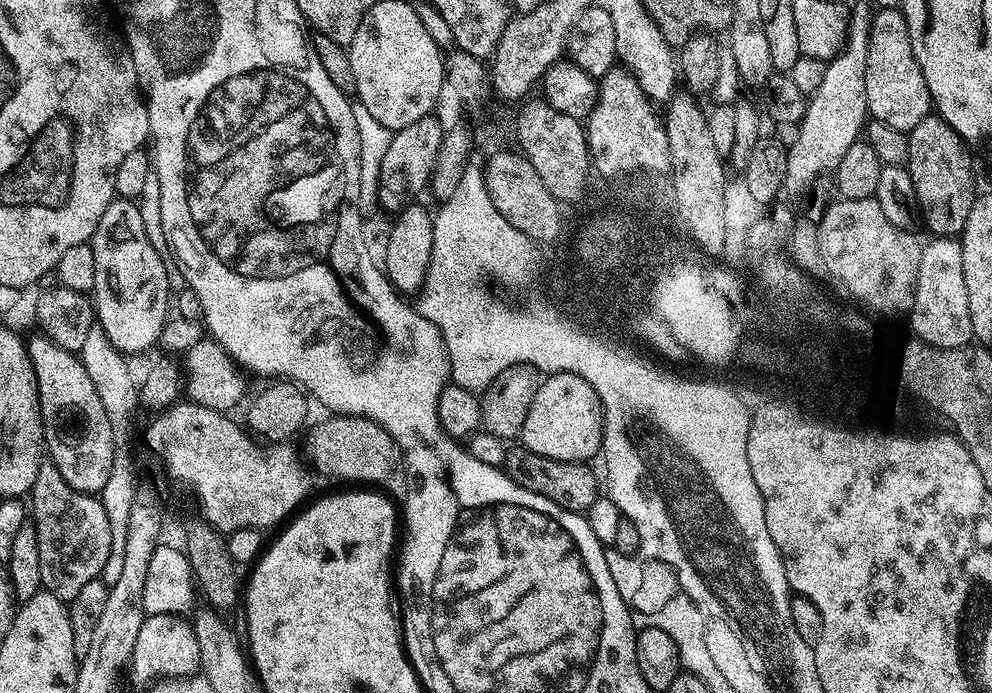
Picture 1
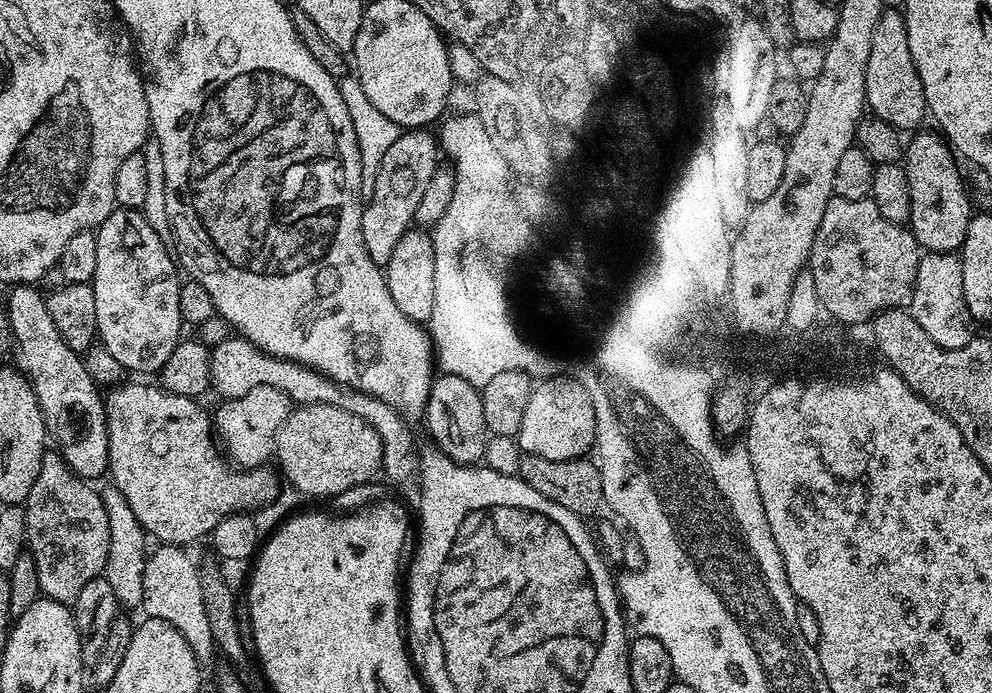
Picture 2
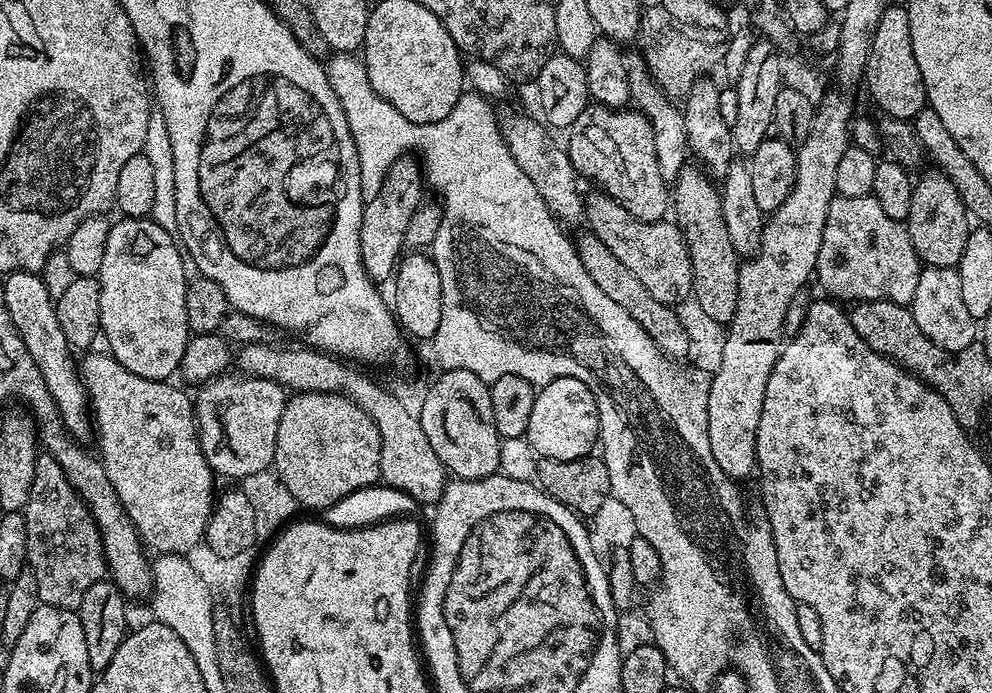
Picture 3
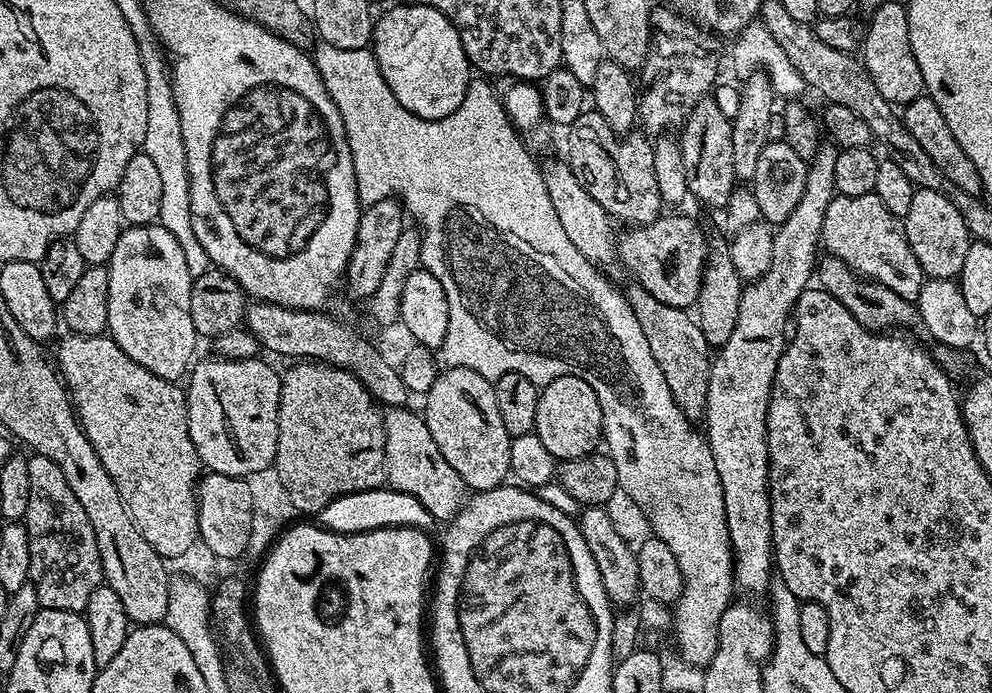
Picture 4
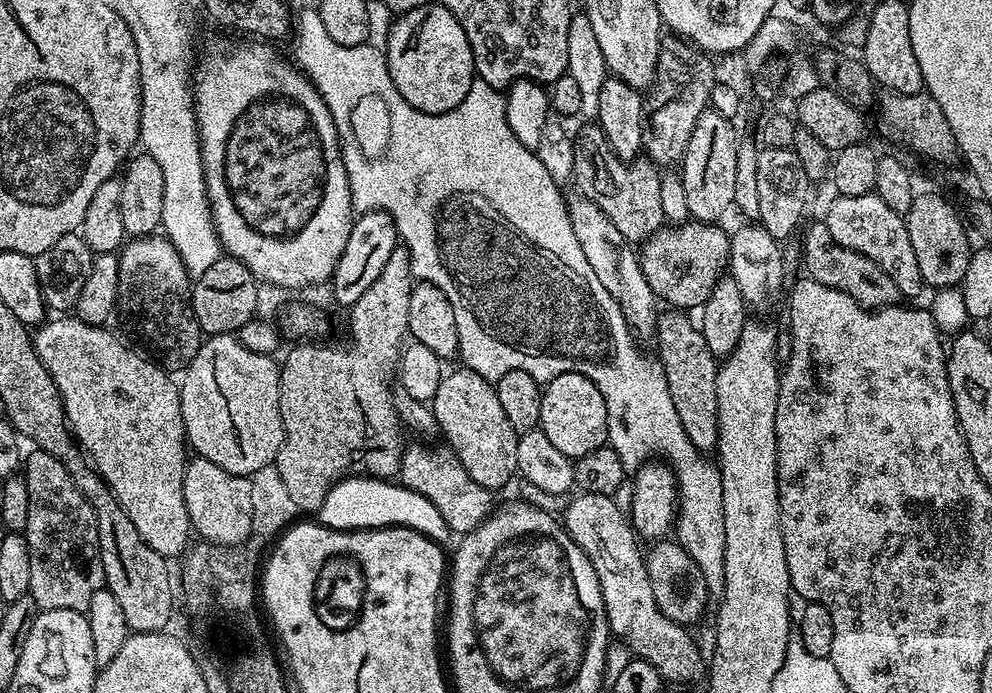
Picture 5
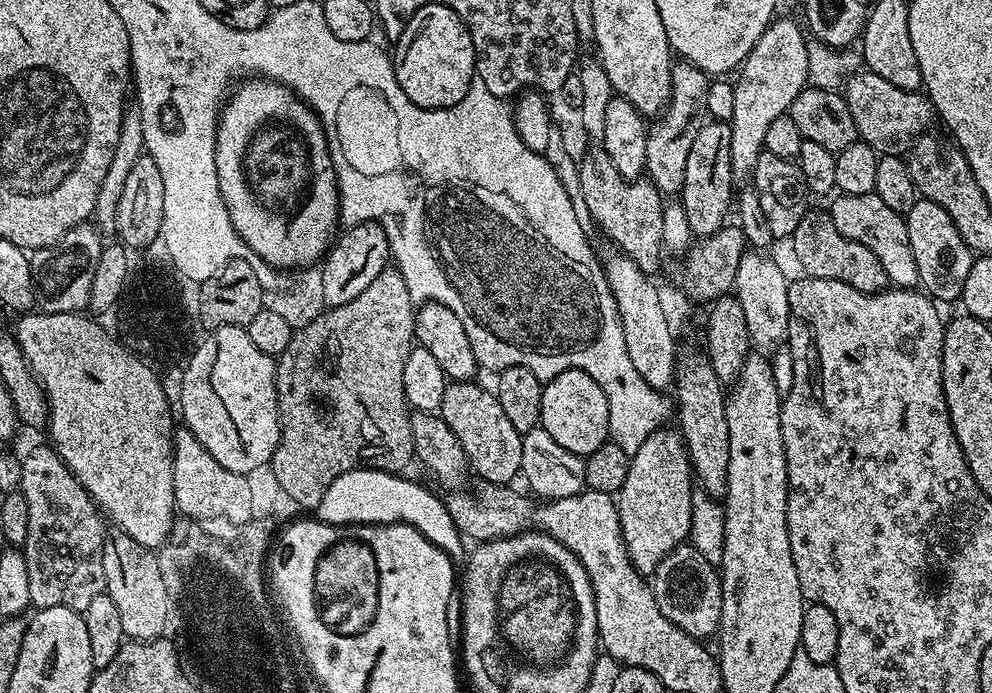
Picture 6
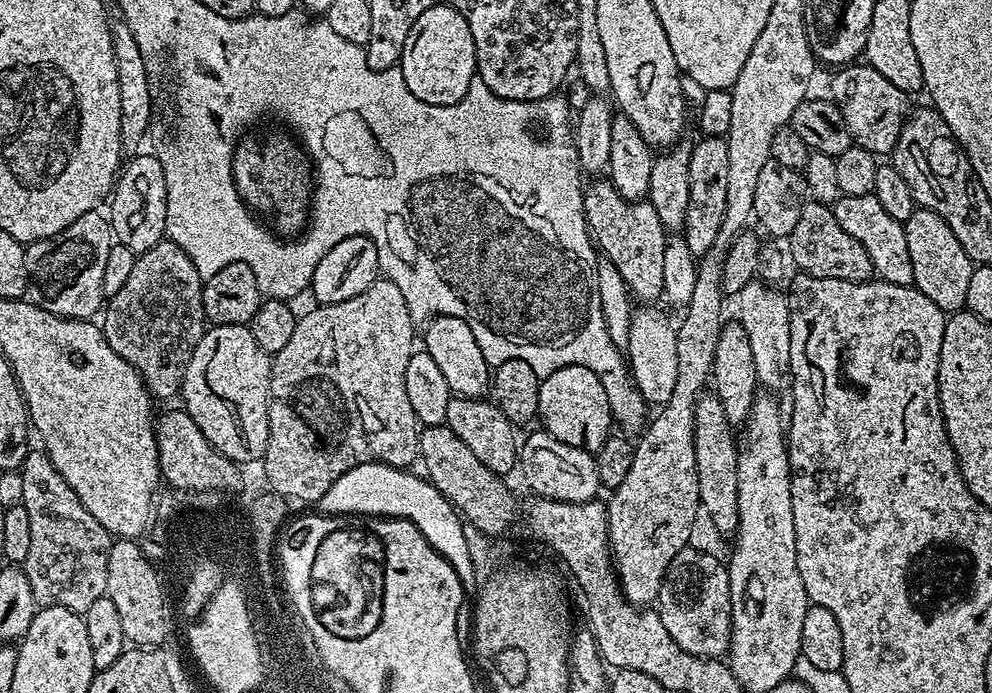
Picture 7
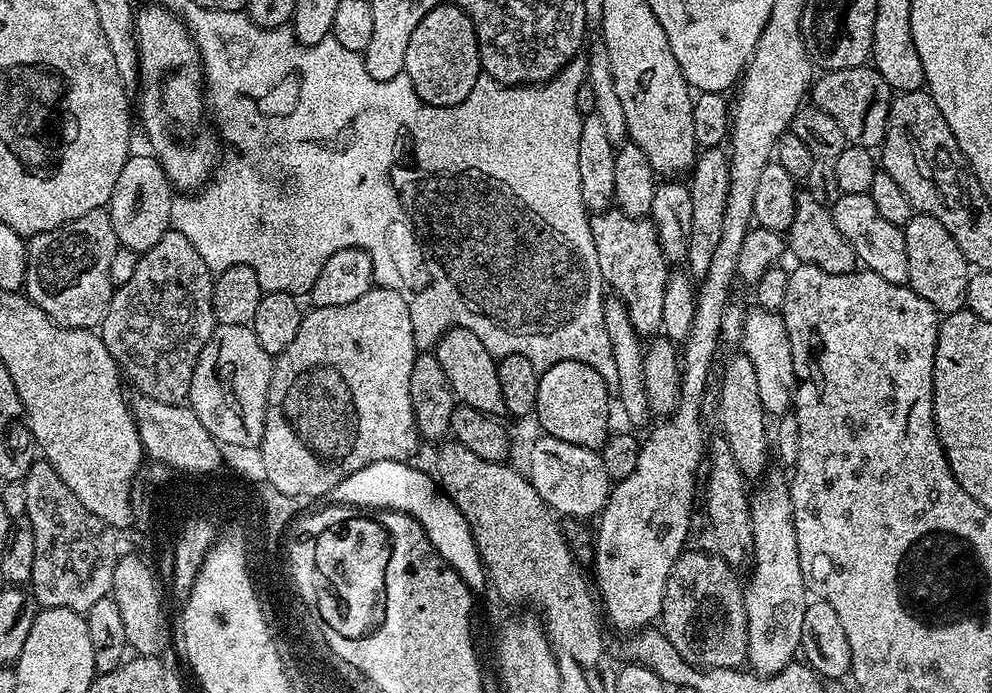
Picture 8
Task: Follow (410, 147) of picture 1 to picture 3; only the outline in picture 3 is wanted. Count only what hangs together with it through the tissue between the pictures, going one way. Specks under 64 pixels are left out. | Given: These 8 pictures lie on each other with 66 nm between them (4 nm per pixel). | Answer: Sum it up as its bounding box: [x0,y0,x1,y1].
[360,154,426,282]

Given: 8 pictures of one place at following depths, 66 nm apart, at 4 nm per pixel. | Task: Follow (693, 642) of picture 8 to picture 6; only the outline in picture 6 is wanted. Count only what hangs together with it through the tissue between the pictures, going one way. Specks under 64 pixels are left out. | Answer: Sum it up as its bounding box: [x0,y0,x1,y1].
[650,542,722,638]

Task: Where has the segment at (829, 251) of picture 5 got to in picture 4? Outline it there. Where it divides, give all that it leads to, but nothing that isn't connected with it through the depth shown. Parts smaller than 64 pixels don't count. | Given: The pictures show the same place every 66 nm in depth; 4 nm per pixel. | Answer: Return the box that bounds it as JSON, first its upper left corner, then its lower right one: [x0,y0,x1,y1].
[814,255,921,334]

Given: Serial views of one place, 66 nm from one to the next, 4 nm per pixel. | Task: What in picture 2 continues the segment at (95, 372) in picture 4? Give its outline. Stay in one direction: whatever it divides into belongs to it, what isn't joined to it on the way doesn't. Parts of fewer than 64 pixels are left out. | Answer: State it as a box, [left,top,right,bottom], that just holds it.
[104,383,277,546]

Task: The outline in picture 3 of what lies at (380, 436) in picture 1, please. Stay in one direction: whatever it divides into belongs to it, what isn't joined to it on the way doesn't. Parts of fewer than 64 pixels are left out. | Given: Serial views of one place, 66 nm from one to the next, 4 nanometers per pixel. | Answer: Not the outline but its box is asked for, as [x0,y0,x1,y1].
[274,392,382,510]

